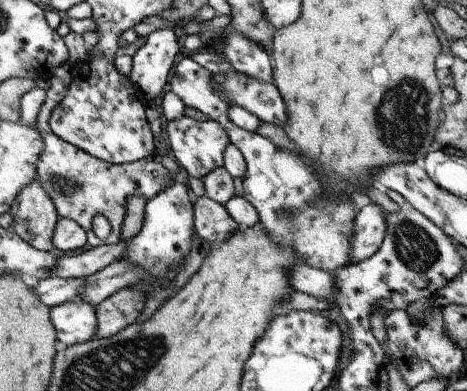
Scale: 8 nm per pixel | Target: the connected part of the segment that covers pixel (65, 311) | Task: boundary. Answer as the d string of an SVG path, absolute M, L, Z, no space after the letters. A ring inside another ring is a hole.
M79 298L49 308L49 320L55 328L56 339L67 347L95 337L95 306Z

